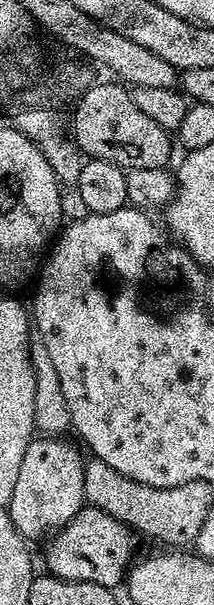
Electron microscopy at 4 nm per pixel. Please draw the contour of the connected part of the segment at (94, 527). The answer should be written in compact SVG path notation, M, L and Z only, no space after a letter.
M85 507L47 542L47 572L64 581L93 581L99 585L116 587L119 581L121 584L127 578L134 565L132 556L136 553L136 540L137 534L114 515L108 515L101 509Z

